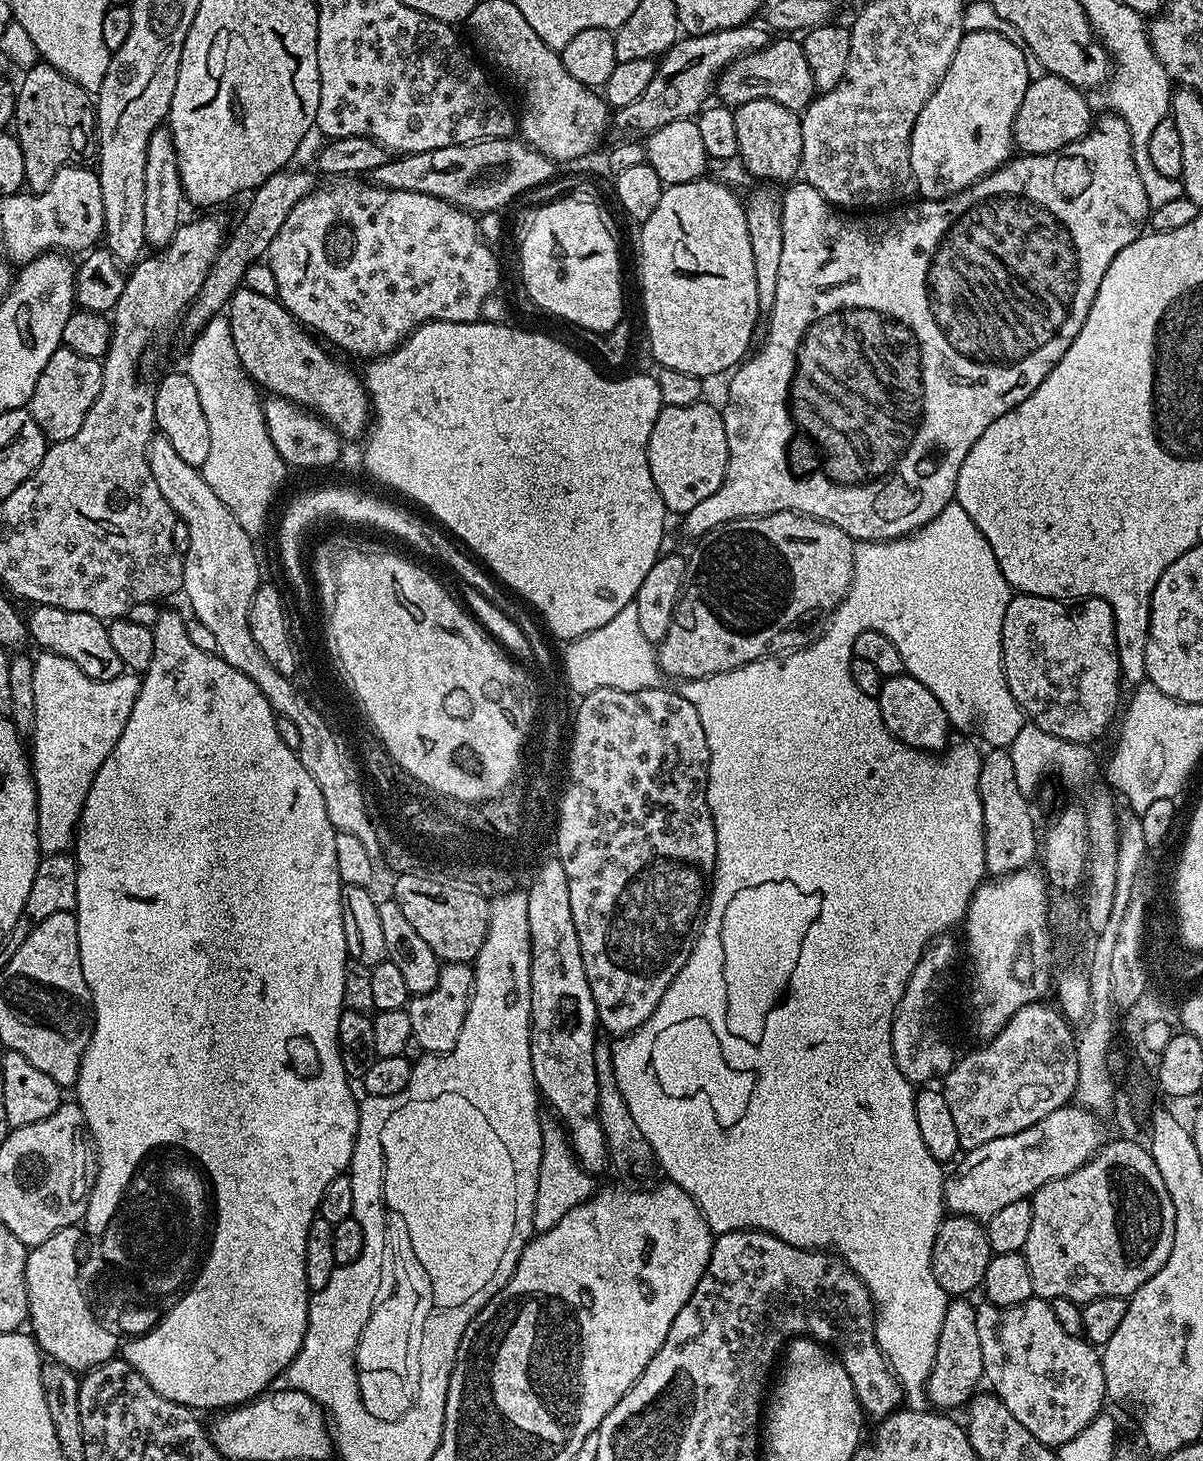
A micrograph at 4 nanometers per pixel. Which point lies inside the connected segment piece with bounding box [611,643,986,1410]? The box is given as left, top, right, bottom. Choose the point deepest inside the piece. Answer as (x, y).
(765, 1083)

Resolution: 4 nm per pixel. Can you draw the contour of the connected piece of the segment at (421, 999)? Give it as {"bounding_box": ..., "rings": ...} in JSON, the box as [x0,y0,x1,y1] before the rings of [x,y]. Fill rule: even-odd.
{"bounding_box":[406,963,473,1054],"rings":[[[445,963],[438,974],[434,990],[421,996],[413,995],[409,999],[406,1011],[410,1014],[410,1030],[412,1036],[418,1038],[425,1054],[443,1054],[454,1050],[458,1034],[462,1034],[462,1022],[466,1022],[473,975],[473,969],[468,964]]]}

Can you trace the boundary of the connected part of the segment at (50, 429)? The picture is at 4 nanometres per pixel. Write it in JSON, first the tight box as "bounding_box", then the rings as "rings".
{"bounding_box":[30,346,104,441],"rings":[[[63,346],[46,362],[46,370],[38,374],[38,386],[34,386],[30,411],[49,441],[74,438],[74,434],[82,430],[82,422],[86,422],[94,398],[98,398],[98,390],[102,390],[103,373],[104,365],[100,360],[74,354],[74,350]]]}

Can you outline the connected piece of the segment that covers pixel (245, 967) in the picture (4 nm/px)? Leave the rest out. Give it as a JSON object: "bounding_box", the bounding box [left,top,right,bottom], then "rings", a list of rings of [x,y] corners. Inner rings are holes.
{"bounding_box":[74,611,360,1410],"rings":[[[161,611],[156,617],[156,624],[152,627],[152,633],[154,634],[154,658],[150,658],[150,666],[142,674],[140,693],[134,702],[134,710],[130,710],[130,722],[126,722],[126,730],[122,730],[122,738],[118,738],[114,750],[108,755],[106,762],[102,762],[102,766],[96,771],[96,777],[90,786],[90,794],[86,794],[86,806],[80,815],[80,823],[76,829],[74,841],[74,855],[78,866],[78,898],[76,899],[75,911],[76,921],[78,922],[78,946],[80,947],[82,974],[86,978],[86,986],[92,995],[92,1010],[94,1013],[92,1037],[88,1043],[88,1049],[85,1050],[84,1056],[80,1060],[78,1078],[74,1085],[74,1093],[76,1092],[74,1100],[75,1103],[80,1105],[84,1115],[84,1122],[88,1129],[90,1143],[96,1158],[96,1177],[92,1179],[92,1189],[88,1195],[88,1205],[86,1206],[86,1214],[82,1224],[85,1229],[88,1229],[90,1226],[98,1226],[98,1222],[104,1222],[104,1228],[100,1228],[100,1232],[87,1232],[88,1240],[94,1250],[94,1267],[89,1276],[83,1280],[82,1287],[88,1291],[89,1298],[98,1305],[98,1312],[101,1317],[106,1315],[108,1310],[162,1310],[162,1288],[154,1288],[154,1280],[159,1280],[160,1282],[166,1280],[168,1270],[174,1268],[176,1264],[182,1264],[188,1258],[194,1260],[194,1270],[198,1272],[196,1246],[204,1246],[204,1240],[206,1240],[214,1250],[212,1251],[212,1260],[208,1260],[208,1269],[204,1272],[204,1276],[200,1276],[200,1284],[196,1284],[196,1288],[192,1288],[192,1296],[188,1296],[188,1300],[184,1300],[184,1304],[180,1304],[180,1308],[169,1307],[166,1314],[160,1317],[158,1330],[152,1332],[142,1341],[132,1344],[126,1353],[122,1355],[122,1359],[130,1366],[134,1366],[134,1370],[138,1370],[138,1374],[142,1374],[142,1378],[146,1378],[146,1382],[150,1382],[150,1386],[154,1386],[154,1390],[158,1390],[158,1394],[162,1394],[162,1398],[170,1398],[174,1402],[184,1404],[187,1408],[193,1410],[201,1410],[200,1408],[227,1410],[233,1406],[247,1404],[248,1401],[255,1400],[271,1385],[268,1383],[275,1376],[277,1379],[286,1371],[290,1366],[290,1362],[298,1354],[306,1334],[308,1301],[310,1299],[310,1289],[306,1282],[306,1234],[308,1233],[310,1222],[320,1211],[322,1190],[326,1190],[326,1186],[334,1177],[345,1175],[349,1171],[352,1162],[352,1151],[356,1145],[356,1135],[358,1134],[360,1106],[357,1097],[352,1097],[352,1088],[348,1085],[351,1084],[350,1077],[342,1066],[340,1039],[338,1038],[338,1018],[344,1013],[345,1009],[346,966],[350,961],[346,950],[346,930],[342,930],[342,898],[340,897],[342,885],[338,874],[338,858],[334,854],[337,831],[330,822],[330,814],[326,814],[326,802],[322,802],[322,790],[318,790],[318,782],[314,782],[314,778],[310,778],[310,774],[302,766],[297,749],[286,746],[286,742],[282,742],[276,725],[277,715],[273,712],[270,702],[266,700],[266,694],[262,694],[262,690],[258,690],[258,686],[250,678],[246,678],[246,674],[234,670],[234,666],[230,666],[220,655],[198,650],[198,646],[194,646],[194,642],[190,642],[185,617],[180,617],[178,613]],[[171,1139],[177,1140],[179,1144],[188,1144],[188,1148],[192,1150],[194,1156],[200,1156],[200,1160],[204,1160],[204,1164],[208,1164],[208,1168],[212,1168],[212,1176],[216,1176],[216,1182],[204,1180],[208,1170],[204,1166],[198,1168],[198,1164],[192,1164],[193,1156],[184,1156],[184,1164],[180,1164],[180,1168],[176,1168],[176,1172],[172,1172],[172,1168],[168,1168],[168,1176],[152,1176],[152,1172],[148,1172],[148,1168],[144,1168],[144,1176],[140,1176],[140,1172],[136,1172],[136,1176],[132,1175],[132,1184],[124,1184],[124,1188],[132,1188],[132,1192],[156,1192],[156,1196],[204,1196],[204,1200],[208,1200],[208,1196],[212,1196],[212,1200],[219,1201],[220,1236],[216,1236],[212,1230],[204,1230],[204,1220],[116,1220],[114,1194],[106,1194],[106,1184],[112,1178],[110,1170],[116,1170],[116,1166],[122,1166],[124,1176],[129,1176],[133,1173],[133,1167],[137,1160],[140,1160],[140,1152],[144,1152],[144,1148],[148,1148],[149,1144],[154,1142]]]}

